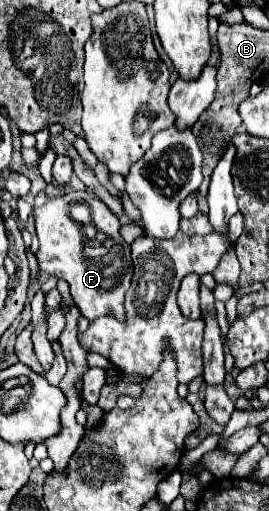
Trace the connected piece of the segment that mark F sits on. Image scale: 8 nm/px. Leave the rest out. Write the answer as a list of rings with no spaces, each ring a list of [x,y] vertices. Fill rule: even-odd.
[[[71,192],[59,198],[51,198],[45,206],[35,208],[35,226],[39,236],[39,274],[53,274],[57,278],[65,278],[71,286],[71,296],[81,310],[81,314],[93,322],[99,316],[115,316],[117,320],[125,318],[123,298],[131,284],[133,262],[131,262],[131,246],[119,234],[117,216],[97,198],[97,196],[79,196],[79,192]],[[77,202],[85,202],[91,210],[93,226],[97,230],[97,238],[91,242],[83,236],[81,224],[75,222],[71,214],[71,206]]]

